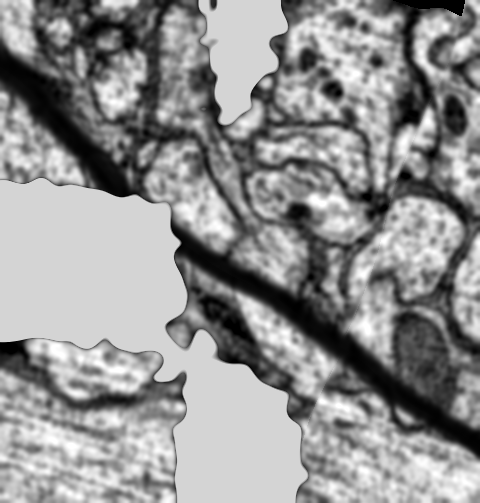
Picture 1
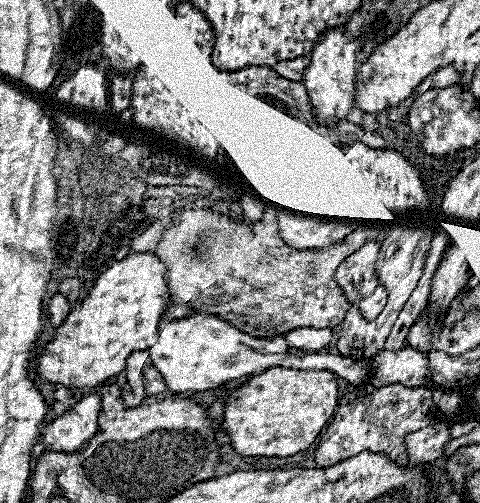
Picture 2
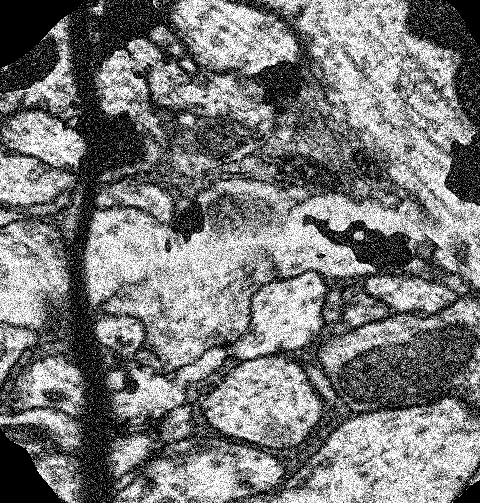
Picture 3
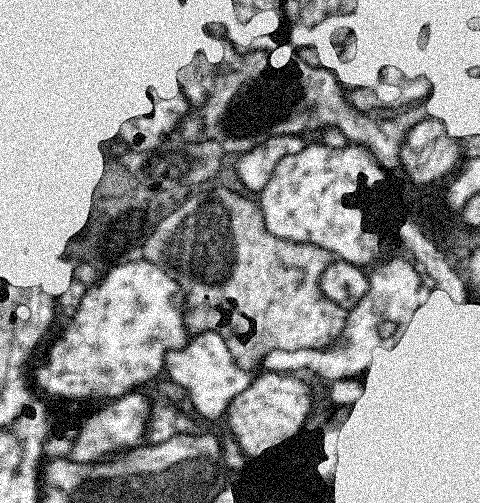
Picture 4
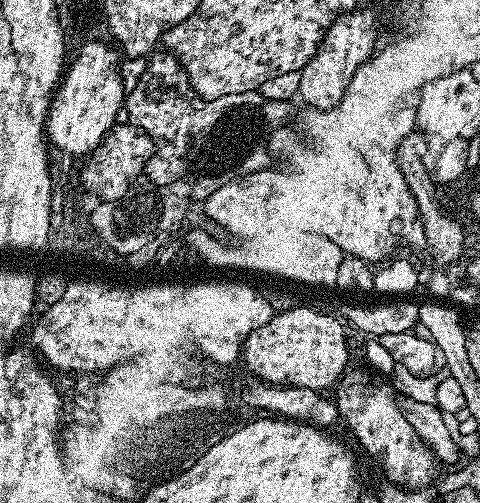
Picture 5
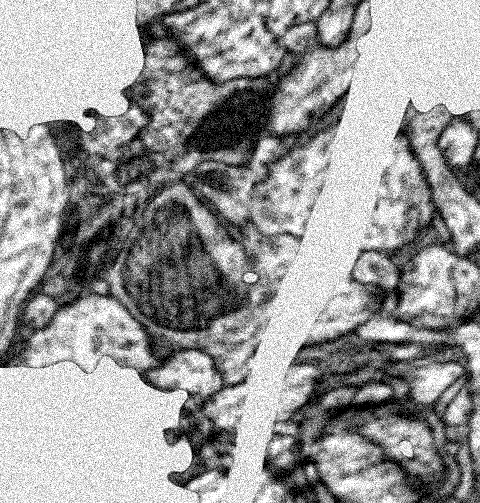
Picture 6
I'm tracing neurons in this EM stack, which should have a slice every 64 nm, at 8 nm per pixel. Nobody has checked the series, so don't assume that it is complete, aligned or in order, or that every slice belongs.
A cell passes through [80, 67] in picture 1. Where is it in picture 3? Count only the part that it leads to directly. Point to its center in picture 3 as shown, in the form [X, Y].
[0, 219]

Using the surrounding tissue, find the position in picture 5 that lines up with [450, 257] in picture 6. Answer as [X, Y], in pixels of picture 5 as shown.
[415, 276]

